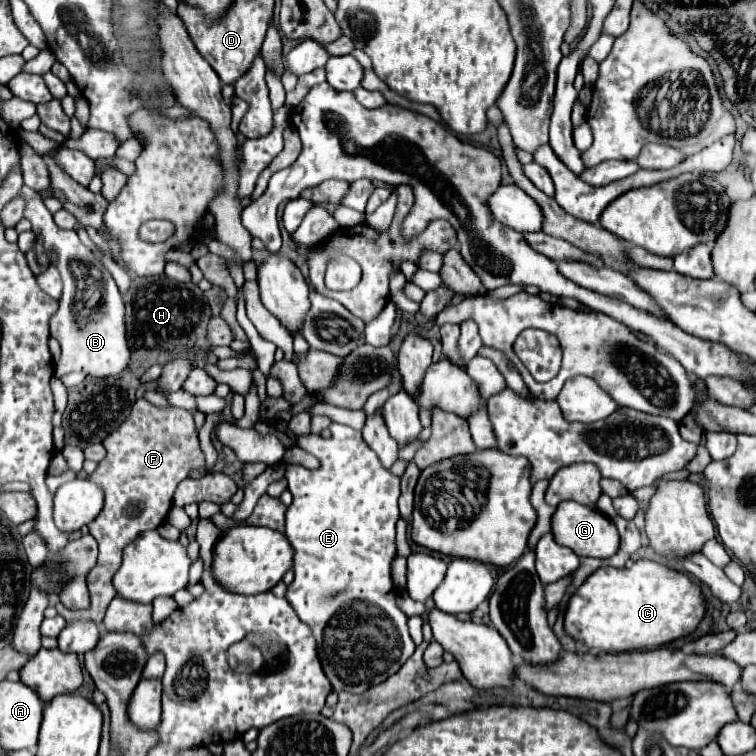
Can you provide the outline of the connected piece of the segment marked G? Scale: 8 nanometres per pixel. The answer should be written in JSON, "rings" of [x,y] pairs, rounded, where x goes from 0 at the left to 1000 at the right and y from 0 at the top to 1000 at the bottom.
{"rings":[[[743,664],[738,667],[730,683],[730,706],[738,720],[759,728],[765,735],[783,735],[783,738],[807,738],[820,725],[820,709],[807,685],[802,685],[794,675],[770,669],[765,664]]]}

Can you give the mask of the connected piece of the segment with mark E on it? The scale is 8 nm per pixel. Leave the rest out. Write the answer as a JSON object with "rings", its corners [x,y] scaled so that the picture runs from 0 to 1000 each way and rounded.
{"rings":[[[437,561],[437,571],[439,575],[435,579],[427,579],[414,574],[401,575],[393,578],[393,589],[407,599],[413,599],[423,608],[423,619],[421,622],[405,622],[402,616],[392,616],[392,614],[384,614],[381,622],[378,622],[378,635],[381,635],[381,648],[386,651],[389,661],[378,677],[378,709],[384,714],[384,720],[389,722],[392,733],[389,733],[389,770],[381,775],[381,783],[378,783],[378,794],[386,799],[386,804],[392,807],[394,817],[399,823],[405,823],[418,844],[418,852],[421,852],[421,868],[423,868],[423,876],[426,876],[426,884],[429,884],[429,892],[431,897],[437,899],[439,910],[444,915],[466,915],[466,918],[481,918],[487,910],[513,899],[519,892],[524,892],[532,878],[548,865],[548,849],[540,839],[540,828],[537,828],[537,812],[526,804],[524,794],[521,794],[521,772],[519,772],[519,765],[516,765],[516,749],[519,749],[519,741],[524,738],[524,690],[529,688],[529,680],[526,680],[526,656],[529,656],[529,632],[516,627],[513,622],[508,622],[500,611],[500,606],[495,603],[495,598],[484,590],[479,574],[474,569],[466,569],[460,563],[452,563],[452,561]]]}

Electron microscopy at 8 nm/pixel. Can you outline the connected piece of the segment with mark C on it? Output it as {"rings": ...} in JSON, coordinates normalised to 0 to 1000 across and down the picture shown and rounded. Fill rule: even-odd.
{"rings":[[[844,741],[836,751],[799,749],[780,759],[757,786],[746,810],[746,833],[759,849],[799,862],[836,862],[873,857],[913,839],[931,817],[926,778],[889,751],[862,741]]]}

